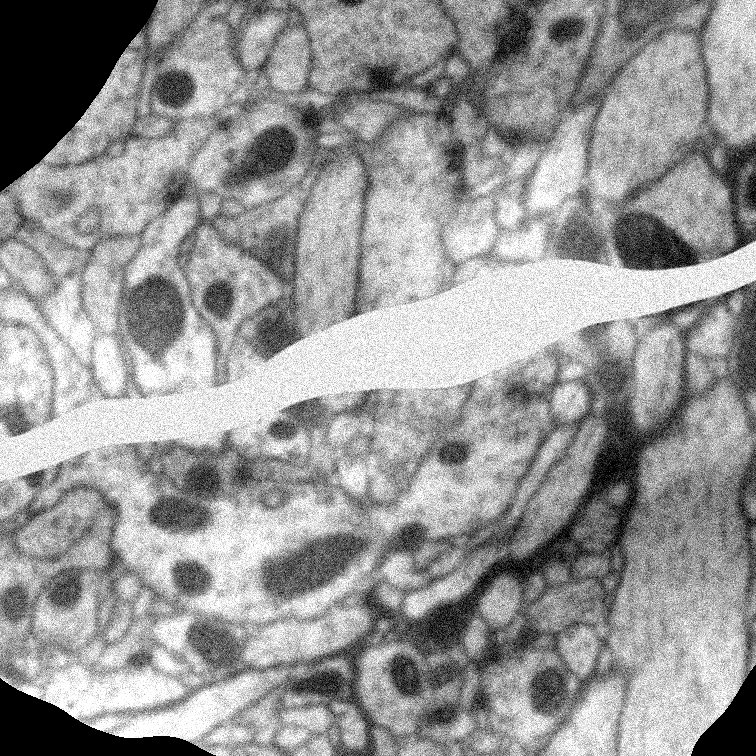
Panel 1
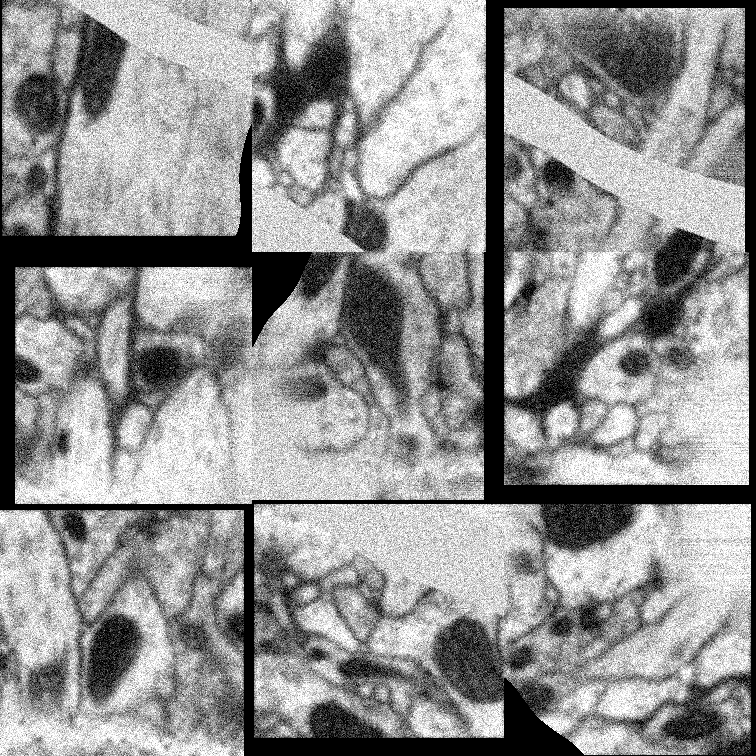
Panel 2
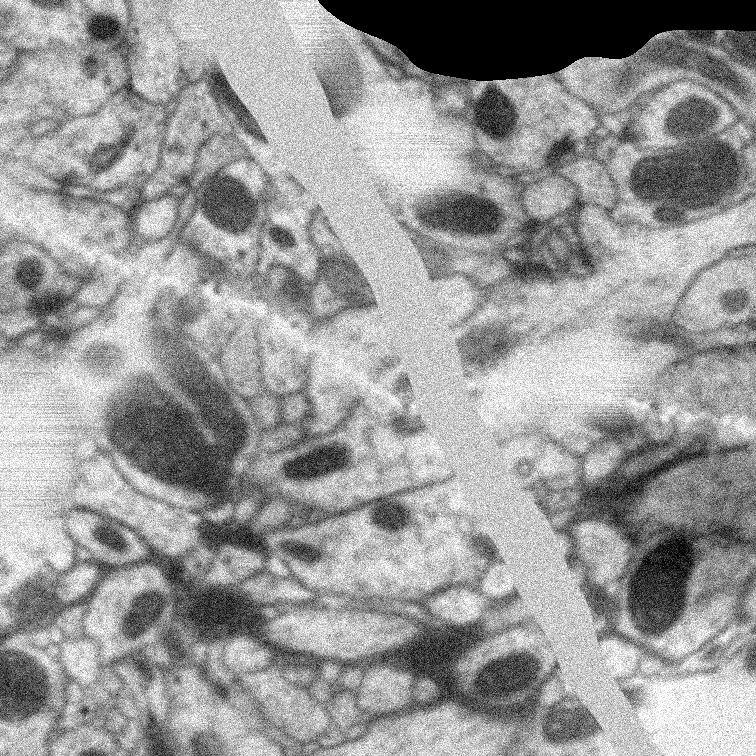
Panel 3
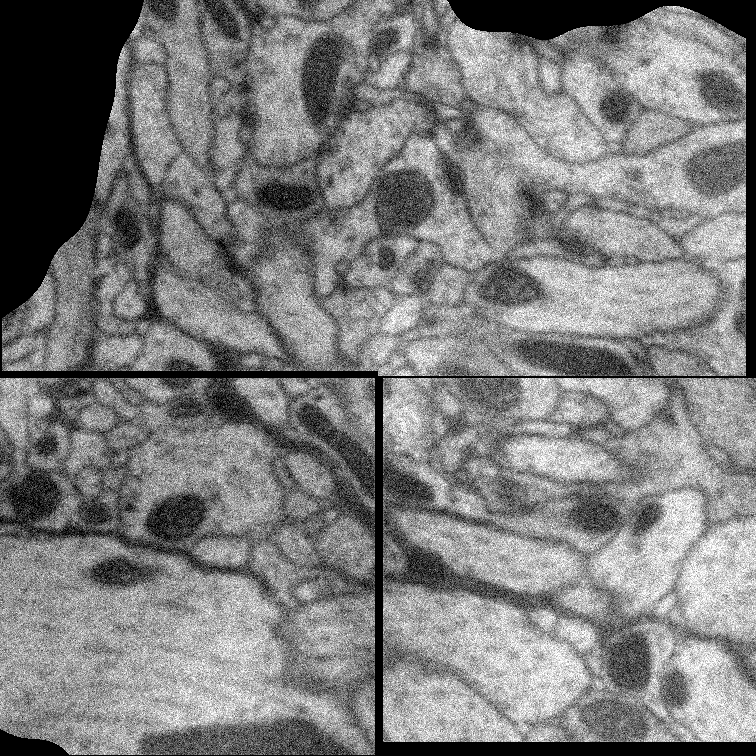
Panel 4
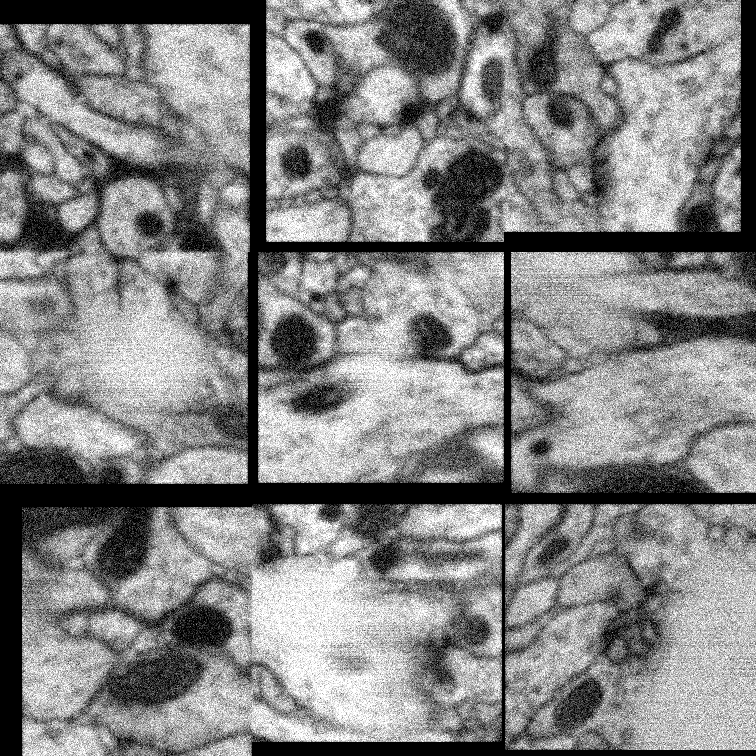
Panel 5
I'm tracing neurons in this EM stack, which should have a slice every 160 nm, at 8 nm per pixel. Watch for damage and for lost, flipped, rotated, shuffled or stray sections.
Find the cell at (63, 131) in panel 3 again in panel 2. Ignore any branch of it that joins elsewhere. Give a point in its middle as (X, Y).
(522, 553)

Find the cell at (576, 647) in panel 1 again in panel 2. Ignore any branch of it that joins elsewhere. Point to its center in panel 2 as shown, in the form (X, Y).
(69, 47)

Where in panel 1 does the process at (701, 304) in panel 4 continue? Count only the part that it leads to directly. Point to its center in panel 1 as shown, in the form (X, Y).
(325, 280)

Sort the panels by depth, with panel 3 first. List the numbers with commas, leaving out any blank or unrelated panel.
3, 1, 5, 4, 2

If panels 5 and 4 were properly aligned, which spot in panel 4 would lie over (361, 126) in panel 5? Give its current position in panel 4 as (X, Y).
(666, 205)

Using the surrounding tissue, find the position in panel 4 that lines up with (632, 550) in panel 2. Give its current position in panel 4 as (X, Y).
(292, 110)

